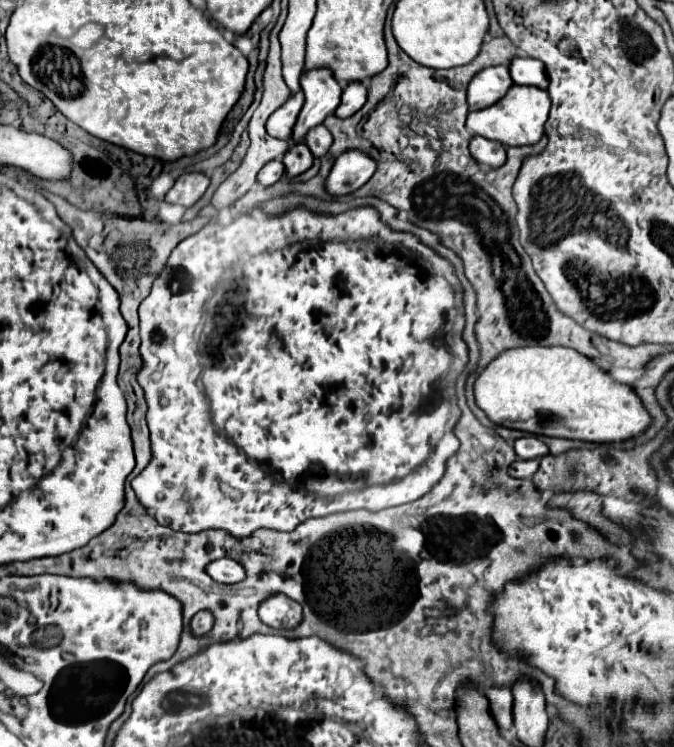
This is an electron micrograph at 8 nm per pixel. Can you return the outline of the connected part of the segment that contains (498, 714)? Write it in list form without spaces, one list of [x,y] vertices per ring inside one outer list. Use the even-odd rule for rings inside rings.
[[[496,685],[486,689],[486,697],[490,699],[490,711],[496,721],[496,725],[502,731],[508,731],[512,727],[512,691],[510,687]]]

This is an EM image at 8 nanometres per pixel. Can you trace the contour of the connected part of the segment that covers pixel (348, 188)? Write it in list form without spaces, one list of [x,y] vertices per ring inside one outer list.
[[[360,151],[342,153],[326,177],[326,191],[334,197],[342,197],[360,189],[376,171],[376,163]]]

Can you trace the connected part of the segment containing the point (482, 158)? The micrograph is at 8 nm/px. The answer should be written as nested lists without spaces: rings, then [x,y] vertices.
[[[474,135],[470,139],[470,153],[480,165],[488,165],[492,169],[496,169],[498,165],[504,165],[504,161],[506,161],[504,145],[498,141],[480,137],[480,135]]]

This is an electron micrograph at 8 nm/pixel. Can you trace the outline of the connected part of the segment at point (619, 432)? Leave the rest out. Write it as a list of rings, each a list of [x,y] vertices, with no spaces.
[[[520,347],[500,353],[478,375],[474,399],[494,425],[592,443],[630,439],[652,421],[632,387],[612,381],[588,357],[568,347]]]

